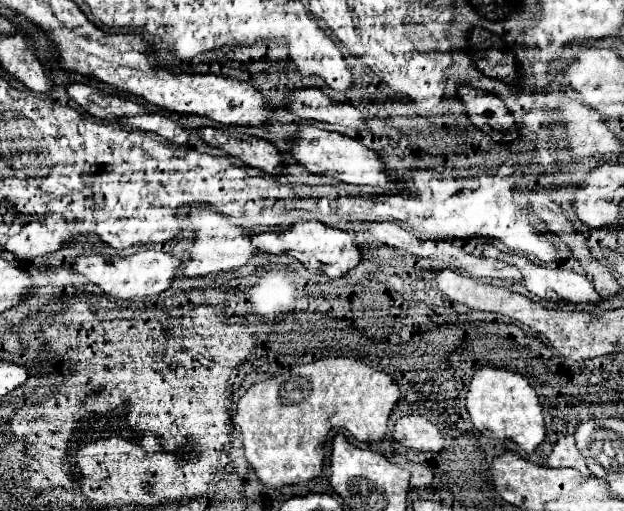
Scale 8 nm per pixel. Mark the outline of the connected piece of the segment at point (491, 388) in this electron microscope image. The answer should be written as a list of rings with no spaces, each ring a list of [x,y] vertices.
[[[492,367],[478,369],[470,383],[466,409],[470,413],[472,423],[484,435],[498,435],[498,439],[502,441],[514,441],[526,453],[536,451],[536,447],[546,437],[542,405],[538,401],[538,395],[520,373],[508,369],[492,369]]]

